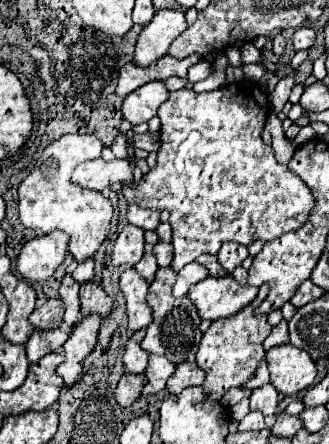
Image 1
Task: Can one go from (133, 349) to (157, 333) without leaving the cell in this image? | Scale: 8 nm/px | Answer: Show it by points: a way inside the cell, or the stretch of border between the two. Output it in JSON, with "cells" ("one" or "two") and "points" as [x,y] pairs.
{"cells":"two","points":[[146,329],[146,335],[145,338],[142,340],[141,347],[143,347],[143,349],[149,355]]}

